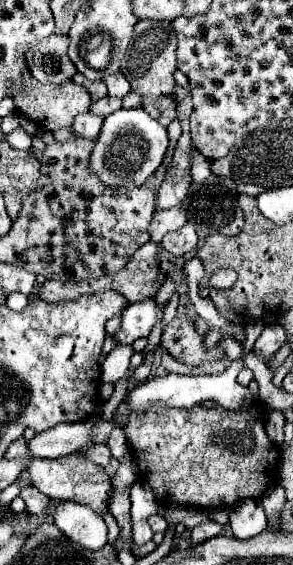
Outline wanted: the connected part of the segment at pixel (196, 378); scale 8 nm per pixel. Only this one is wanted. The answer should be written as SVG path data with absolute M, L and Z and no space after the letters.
M261 320L248 321L245 325L246 338L242 343L244 355L241 359L233 361L233 365L229 365L229 369L225 369L219 375L165 375L165 377L155 377L151 381L145 381L141 385L137 385L135 389L131 389L127 393L127 405L131 411L135 409L147 409L147 407L193 407L199 405L203 401L211 401L217 407L225 409L225 411L241 411L241 409L249 409L249 405L253 405L259 397L249 389L237 383L239 371L244 367L244 357L252 351L253 345L260 336L263 329Z

